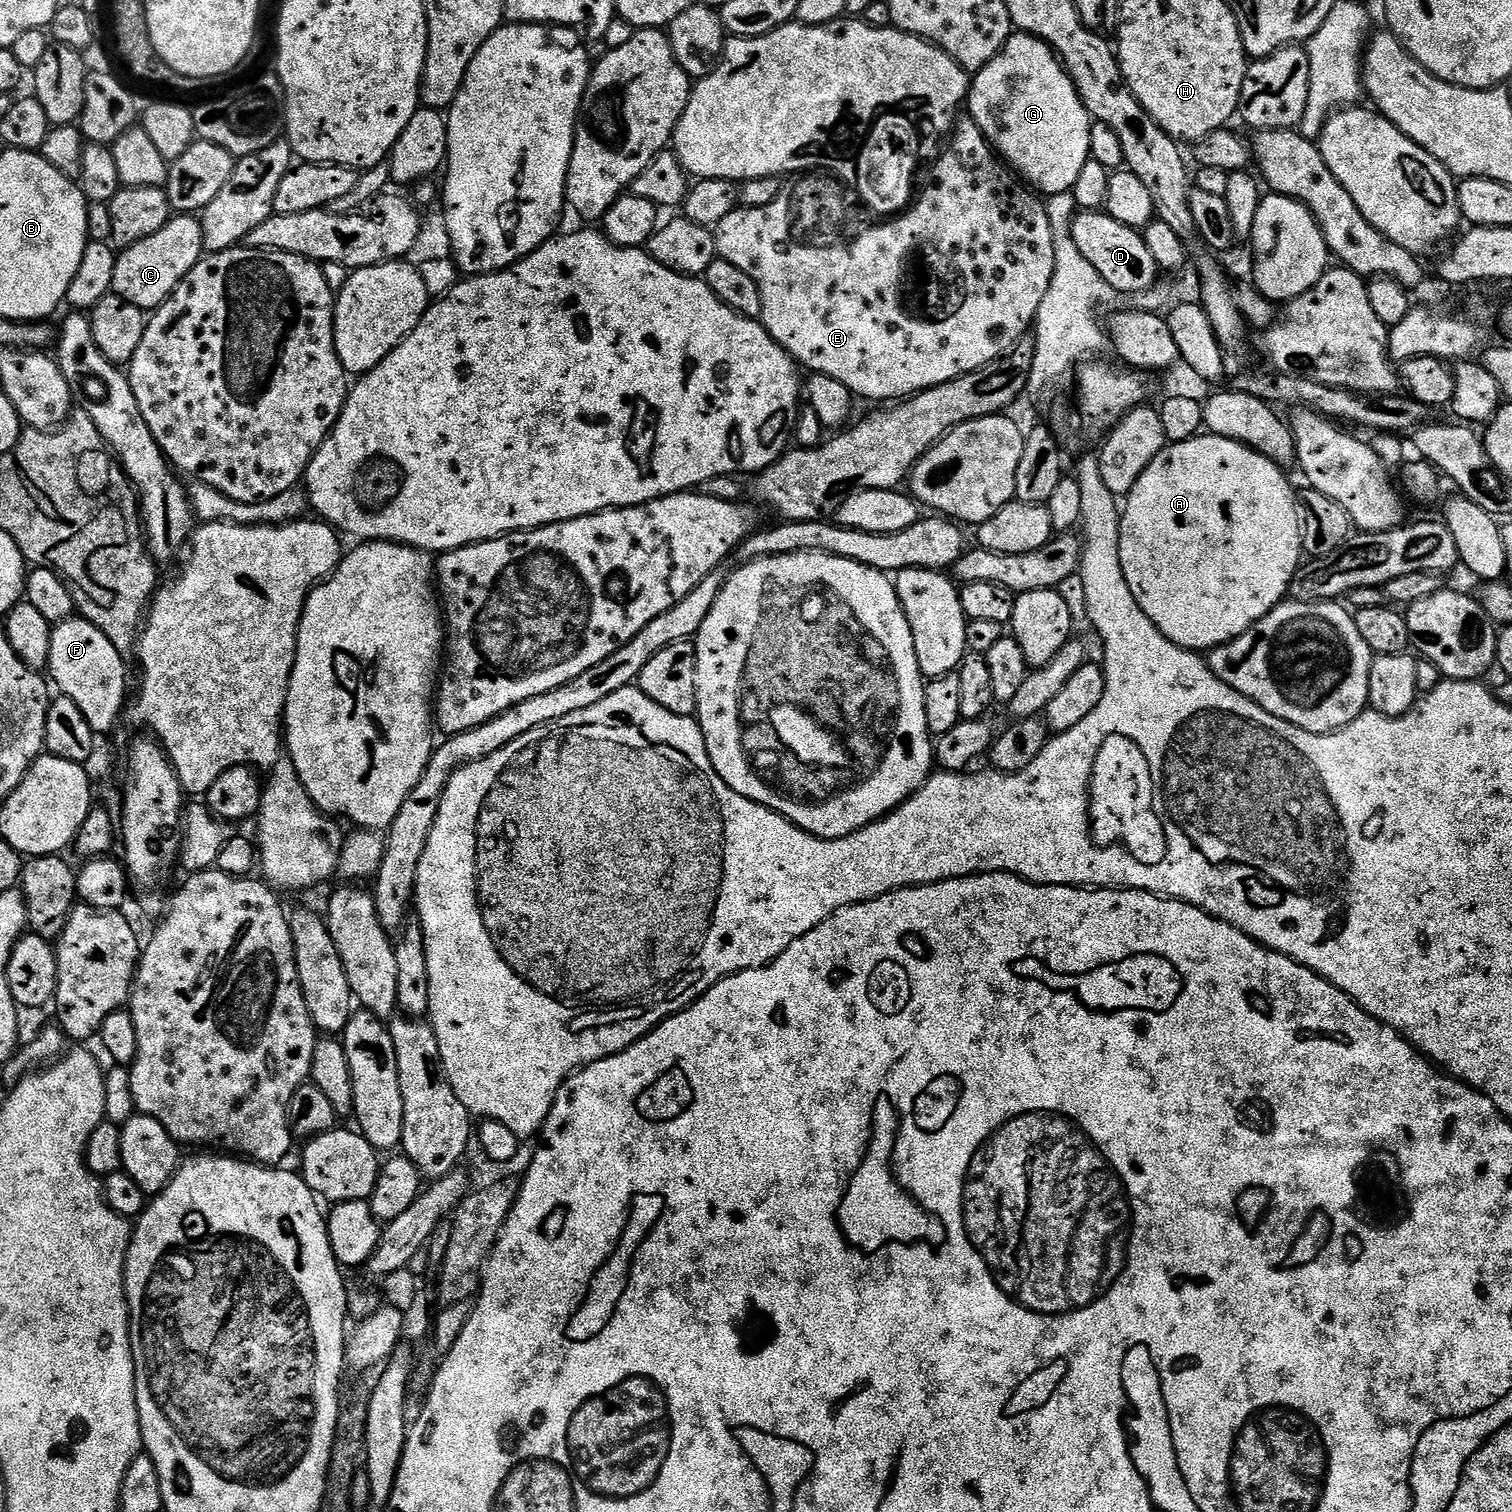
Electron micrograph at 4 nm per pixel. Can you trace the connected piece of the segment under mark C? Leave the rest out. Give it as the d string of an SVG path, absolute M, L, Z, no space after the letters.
M176 214L150 238L134 242L134 246L123 249L116 257L112 292L134 302L134 306L145 310L161 308L174 294L174 290L194 270L194 266L205 255L204 235L199 219L192 214Z

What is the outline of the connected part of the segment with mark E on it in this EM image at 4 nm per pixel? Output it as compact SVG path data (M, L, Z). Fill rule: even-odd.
M970 118L963 119L955 121L952 143L942 154L942 158L937 160L936 169L932 171L931 183L920 193L910 212L903 215L899 224L866 230L858 238L857 244L844 252L811 252L808 248L796 248L796 244L788 240L788 224L784 221L784 211L788 209L788 203L786 198L778 194L773 195L769 204L748 206L752 208L737 207L735 212L726 214L726 218L722 218L722 222L714 229L719 259L734 262L738 270L746 270L746 274L754 278L762 294L762 310L758 319L770 334L770 338L781 344L792 355L797 365L805 369L808 367L809 373L821 372L830 378L838 378L842 386L852 391L853 397L865 396L868 400L899 402L915 393L923 392L925 388L957 380L959 376L970 374L994 362L1025 339L1027 332L1024 331L1033 327L1038 306L1042 306L1042 298L1046 298L1046 290L1050 290L1050 282L1054 278L1054 238L1045 201L1035 191L1025 187L1005 167L1001 157L994 151L976 123Z

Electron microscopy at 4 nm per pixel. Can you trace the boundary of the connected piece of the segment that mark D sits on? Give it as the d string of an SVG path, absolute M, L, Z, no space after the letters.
M1077 211L1072 218L1072 237L1074 238L1074 246L1078 246L1082 258L1086 258L1086 262L1090 262L1090 266L1094 266L1094 270L1098 270L1098 274L1106 281L1113 293L1136 292L1135 294L1143 294L1145 290L1157 283L1158 269L1154 257L1150 254L1150 249L1146 246L1143 235L1137 229L1118 222L1108 215L1107 211Z

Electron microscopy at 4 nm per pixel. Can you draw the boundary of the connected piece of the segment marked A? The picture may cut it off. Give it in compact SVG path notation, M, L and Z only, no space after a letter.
M1201 434L1177 444L1169 443L1168 447L1163 448L1158 454L1158 458L1154 458L1154 462L1146 466L1142 478L1138 478L1134 490L1128 493L1122 504L1120 561L1122 574L1126 574L1126 582L1130 586L1130 594L1134 594L1146 618L1150 618L1150 622L1154 622L1154 626L1158 626L1158 630L1162 630L1162 634L1170 638L1170 642L1189 650L1217 648L1218 645L1230 642L1246 630L1250 630L1250 626L1254 626L1266 614L1270 614L1270 610L1274 610L1276 605L1289 595L1292 580L1302 563L1304 534L1298 492L1297 489L1292 489L1292 484L1284 472L1287 471L1281 465L1275 464L1270 458L1258 454L1252 448L1234 442L1230 438L1211 434Z

